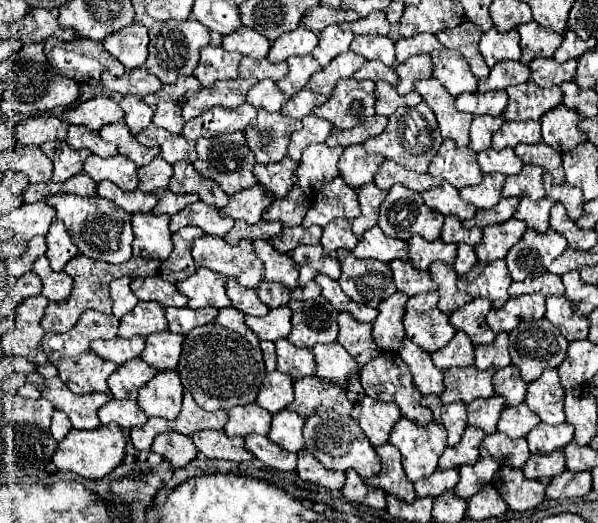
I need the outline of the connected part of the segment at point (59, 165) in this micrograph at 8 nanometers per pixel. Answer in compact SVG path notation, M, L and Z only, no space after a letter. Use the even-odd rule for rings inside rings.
M60 140L48 142L48 144L40 146L40 148L54 162L54 170L52 170L52 180L54 182L62 182L62 180L68 180L70 176L80 174L86 158L90 156L90 152L86 148L74 150L66 142L60 142Z

